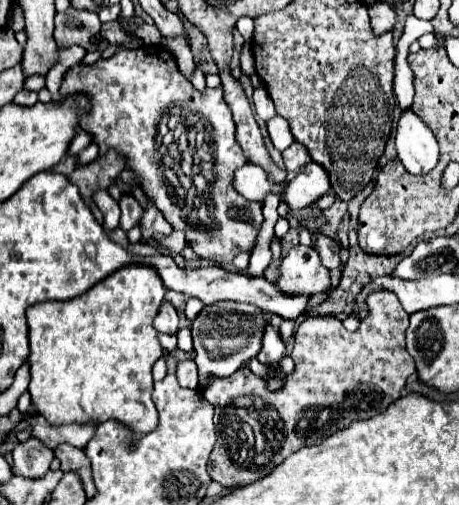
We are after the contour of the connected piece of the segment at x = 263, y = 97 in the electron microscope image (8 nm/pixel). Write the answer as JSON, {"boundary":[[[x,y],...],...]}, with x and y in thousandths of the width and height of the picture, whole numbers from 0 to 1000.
{"boundary":[[[573,172],[556,176],[556,184],[551,184],[551,208],[556,208],[560,228],[564,228],[573,240],[590,236],[590,228],[599,224],[599,208],[595,208],[590,192],[582,188],[582,180],[577,180]]]}

